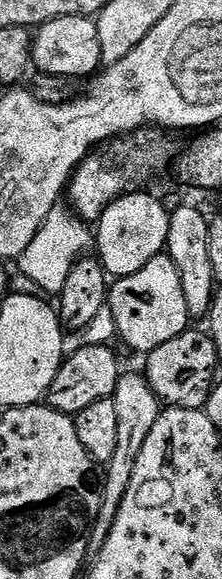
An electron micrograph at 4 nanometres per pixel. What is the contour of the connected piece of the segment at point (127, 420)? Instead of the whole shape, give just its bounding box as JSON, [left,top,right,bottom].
[89,372,164,556]

